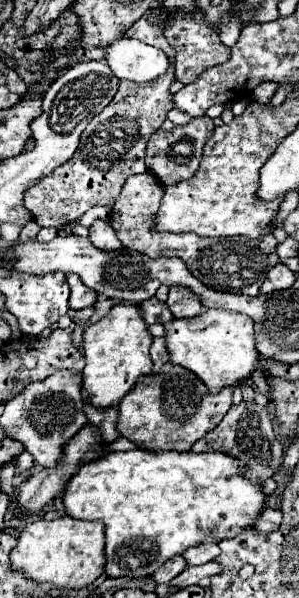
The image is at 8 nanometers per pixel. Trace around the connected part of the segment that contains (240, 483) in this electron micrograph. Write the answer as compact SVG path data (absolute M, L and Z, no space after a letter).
M132 449L132 451L124 451L124 453L114 453L112 451L112 453L106 453L106 455L98 457L96 461L90 461L88 465L84 465L80 469L78 475L74 475L70 479L70 483L66 487L66 495L64 495L66 515L70 515L74 519L86 519L86 521L98 521L98 519L104 521L104 525L106 525L106 557L108 557L106 573L108 573L108 577L148 577L158 567L162 567L168 559L172 559L174 555L182 555L188 547L200 545L208 533L212 533L216 543L220 543L224 539L230 539L230 537L236 537L242 531L254 527L258 515L266 507L266 501L268 501L268 497L266 497L262 485L256 485L254 481L246 479L242 463L236 457L232 457L232 455L226 455L226 453L202 453L202 455L196 455L192 451L190 453L178 453L178 451L152 453L152 451L146 451L146 449Z

